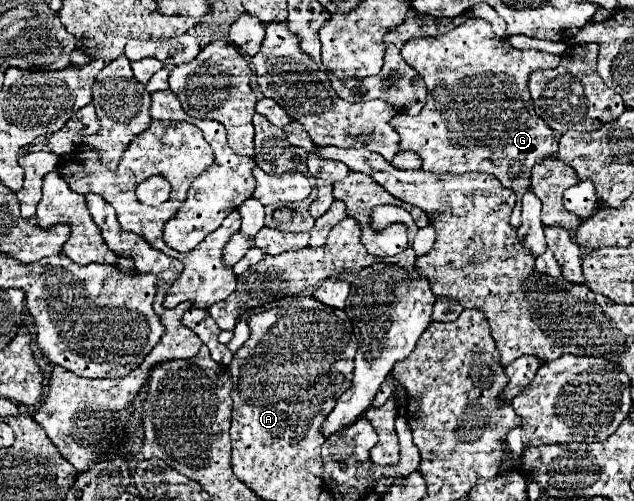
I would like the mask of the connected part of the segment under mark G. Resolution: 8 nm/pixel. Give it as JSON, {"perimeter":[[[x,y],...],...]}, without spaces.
{"perimeter":[[[468,17],[454,31],[438,37],[414,37],[406,41],[402,49],[404,61],[416,69],[428,87],[428,101],[416,117],[392,117],[390,125],[400,135],[400,151],[412,151],[422,159],[424,171],[438,173],[468,173],[484,171],[494,175],[504,187],[512,189],[518,197],[514,211],[510,215],[512,227],[520,225],[520,199],[530,187],[530,171],[534,163],[552,157],[558,151],[558,141],[554,131],[536,115],[530,93],[528,77],[536,69],[556,67],[560,55],[550,55],[542,51],[518,51],[492,33],[488,21],[480,17]]]}

